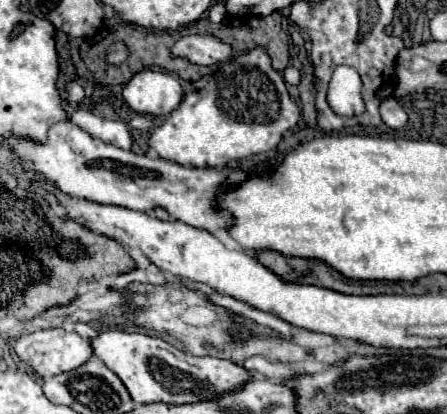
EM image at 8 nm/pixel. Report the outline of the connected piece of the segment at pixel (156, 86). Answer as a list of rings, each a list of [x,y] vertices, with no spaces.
[[[142,69],[122,89],[124,101],[142,115],[166,117],[182,101],[182,87],[176,75]]]

